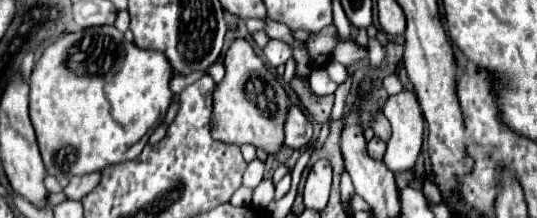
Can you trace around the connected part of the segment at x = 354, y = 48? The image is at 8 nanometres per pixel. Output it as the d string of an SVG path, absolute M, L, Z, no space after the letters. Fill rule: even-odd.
M346 40L346 42L336 44L336 48L332 52L332 60L336 58L336 62L342 62L344 66L360 64L366 60L366 56L368 56L368 50L360 44L356 44L354 40Z

